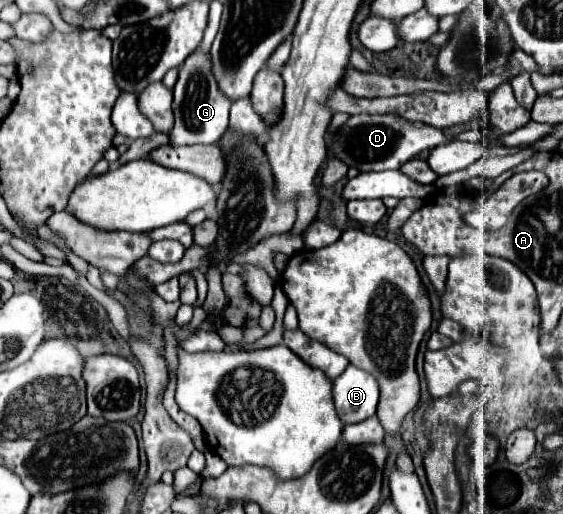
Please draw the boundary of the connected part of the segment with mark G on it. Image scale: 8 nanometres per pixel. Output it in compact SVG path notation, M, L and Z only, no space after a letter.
M195 50L179 68L179 80L173 88L173 112L175 126L171 130L171 144L215 144L229 126L231 102L221 94L217 78L213 78L213 66L209 66L209 52Z

